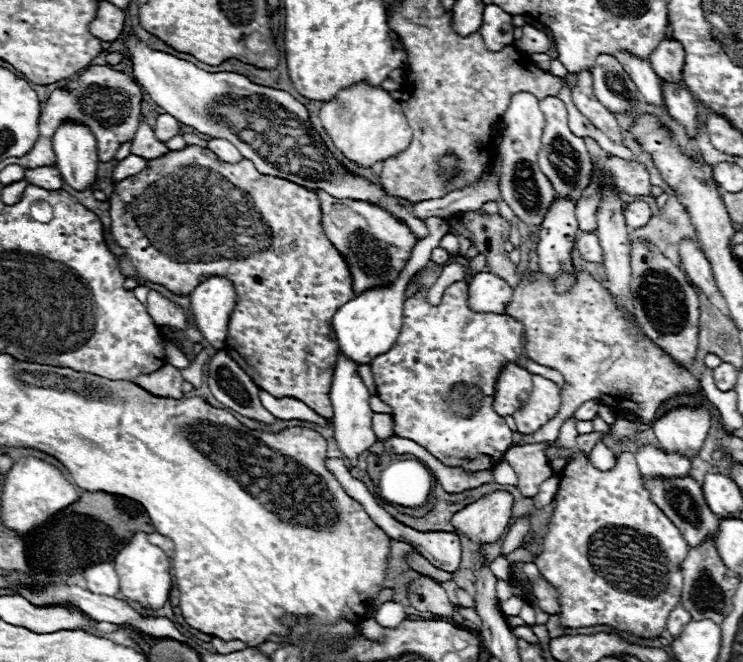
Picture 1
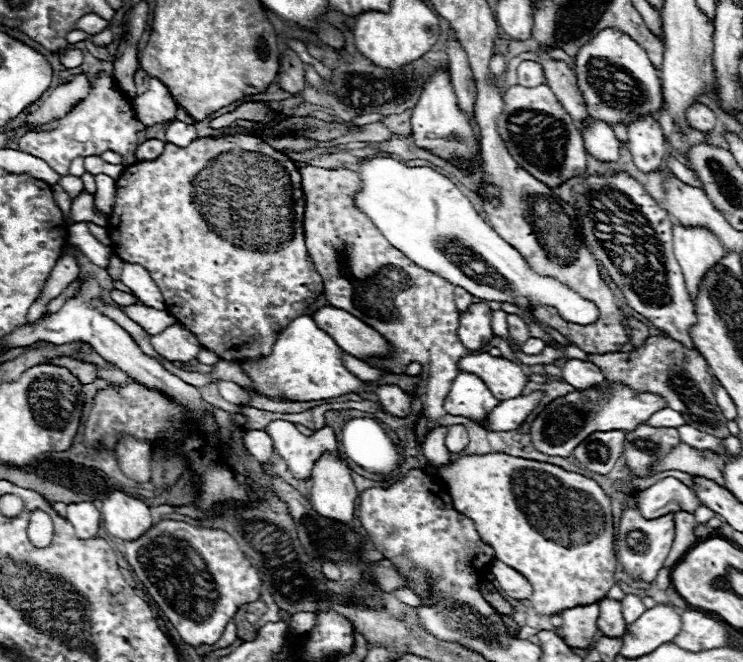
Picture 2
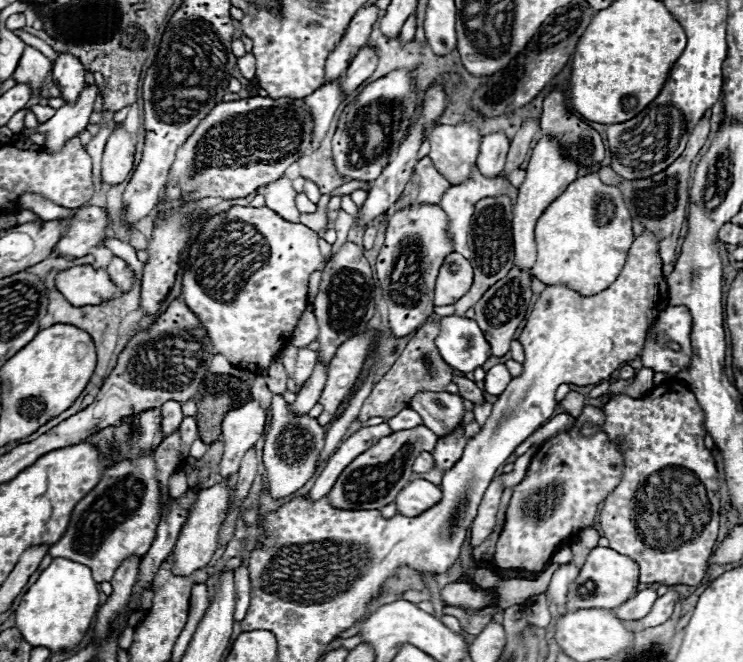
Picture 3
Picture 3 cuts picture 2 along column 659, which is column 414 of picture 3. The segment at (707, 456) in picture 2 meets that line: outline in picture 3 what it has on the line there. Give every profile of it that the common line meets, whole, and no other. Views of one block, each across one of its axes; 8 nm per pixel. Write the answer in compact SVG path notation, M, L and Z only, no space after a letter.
M422 452L416 462L414 462L414 472L422 474L422 472L430 472L434 468L434 458L430 452Z

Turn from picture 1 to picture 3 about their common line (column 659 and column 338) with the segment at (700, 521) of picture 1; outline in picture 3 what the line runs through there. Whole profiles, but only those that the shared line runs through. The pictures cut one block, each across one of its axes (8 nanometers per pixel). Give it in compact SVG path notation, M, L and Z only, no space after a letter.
M416 426L412 430L400 430L392 432L384 438L380 438L374 446L370 446L364 454L358 454L340 474L336 484L332 486L328 498L332 506L344 508L344 510L374 510L382 508L396 500L396 494L410 482L412 474L412 462L416 460L416 454L428 450L432 452L436 446L438 436L432 434L426 426Z

